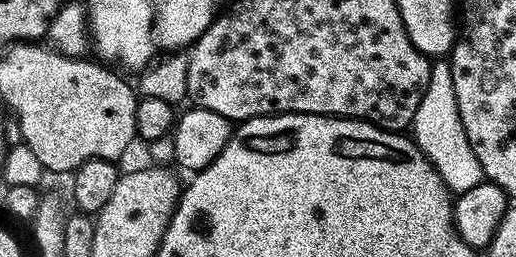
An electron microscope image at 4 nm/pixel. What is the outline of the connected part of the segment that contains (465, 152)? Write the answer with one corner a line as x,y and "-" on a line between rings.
437,61
429,68
427,93
423,93
423,101
419,101
419,109
411,124
411,138
429,158
439,177
443,177
450,192
460,193
475,189
475,185
483,182
479,157
475,157
467,141
463,121
459,117
459,105
455,101
455,85
448,62

